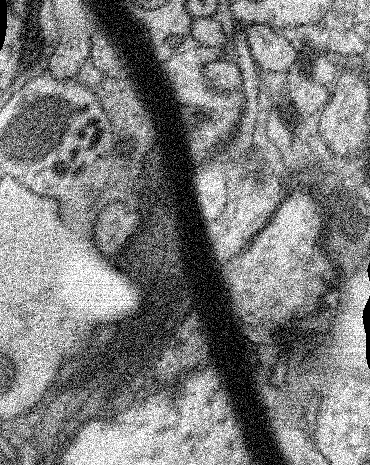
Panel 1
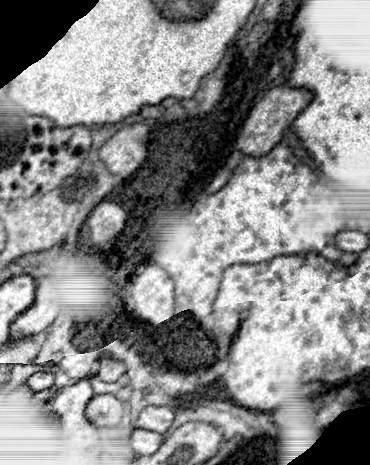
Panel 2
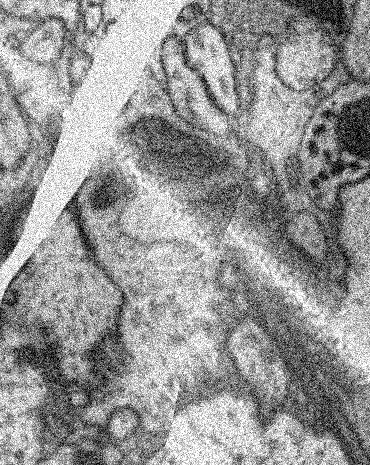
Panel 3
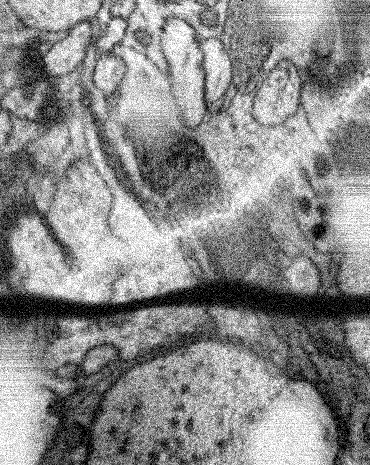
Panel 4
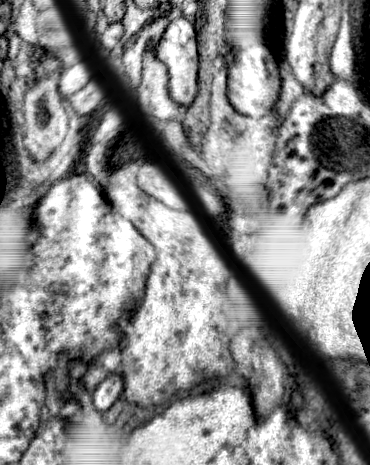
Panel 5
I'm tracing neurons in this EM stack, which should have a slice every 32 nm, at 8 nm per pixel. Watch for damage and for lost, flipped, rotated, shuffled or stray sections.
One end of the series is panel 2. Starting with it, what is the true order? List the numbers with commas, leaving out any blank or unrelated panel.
2, 5, 3, 1, 4

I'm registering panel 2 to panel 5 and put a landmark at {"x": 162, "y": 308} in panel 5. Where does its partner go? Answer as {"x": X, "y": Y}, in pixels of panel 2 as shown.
{"x": 271, "y": 236}

